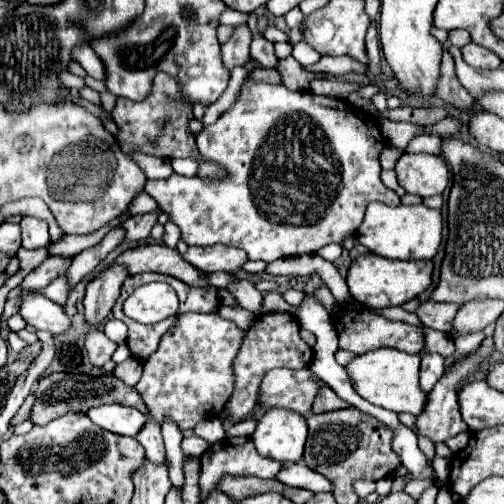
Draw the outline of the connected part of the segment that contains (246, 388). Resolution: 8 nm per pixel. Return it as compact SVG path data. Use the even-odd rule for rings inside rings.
M264 313L264 315L258 315L254 319L254 325L248 329L248 333L242 341L240 353L234 361L236 387L234 387L234 393L232 393L230 401L226 403L228 419L230 421L240 421L254 411L254 407L258 405L258 399L260 399L262 377L270 369L276 369L276 367L302 369L302 367L310 367L312 359L314 359L314 351L312 351L312 347L308 347L302 341L300 323L296 321L296 317L292 313Z

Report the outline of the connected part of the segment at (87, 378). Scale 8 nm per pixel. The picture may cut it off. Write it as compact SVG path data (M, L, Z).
M50 373L34 385L34 397L36 397L36 401L34 401L30 417L28 417L34 425L46 425L52 419L56 419L64 413L70 413L70 411L86 413L90 407L96 407L102 403L120 403L120 405L136 407L144 415L148 413L148 407L142 401L142 397L138 395L138 391L134 387L122 383L114 375L92 377L92 375L74 375L74 373Z

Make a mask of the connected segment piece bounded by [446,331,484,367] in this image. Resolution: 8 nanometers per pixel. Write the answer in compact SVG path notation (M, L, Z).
M476 331L476 333L464 333L464 335L454 335L454 345L456 345L456 353L450 355L446 359L446 367L450 367L456 359L466 357L468 353L476 351L480 347L480 343L484 341L484 333Z

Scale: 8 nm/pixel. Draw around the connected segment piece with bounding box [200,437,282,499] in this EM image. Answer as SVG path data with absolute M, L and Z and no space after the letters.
M230 437L215 443L200 458L202 475L200 489L202 499L214 491L220 477L230 475L256 475L262 479L274 479L282 469L280 461L262 457L250 437Z

